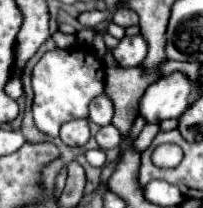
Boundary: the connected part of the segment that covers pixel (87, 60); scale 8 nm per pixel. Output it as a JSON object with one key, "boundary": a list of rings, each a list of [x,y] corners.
{"boundary":[[[86,44],[86,56],[76,56],[68,48],[54,48],[48,50],[32,70],[32,90],[34,90],[34,122],[36,126],[46,132],[48,136],[59,136],[60,126],[72,118],[86,118],[88,116],[88,102],[102,94],[106,66],[100,58],[92,56],[94,50]]]}

